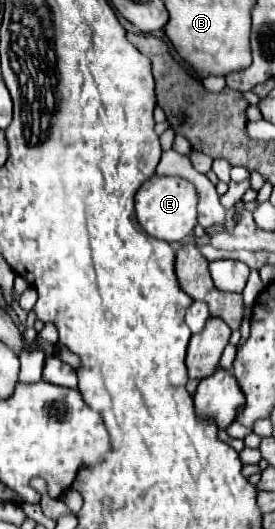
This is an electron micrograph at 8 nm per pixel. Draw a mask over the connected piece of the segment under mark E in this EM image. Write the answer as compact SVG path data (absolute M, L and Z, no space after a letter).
M154 174L150 180L142 184L136 194L136 216L142 228L164 242L180 242L194 232L198 224L198 192L192 184L178 176L158 176Z

